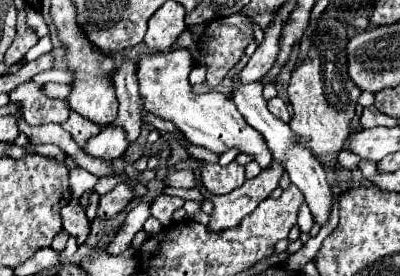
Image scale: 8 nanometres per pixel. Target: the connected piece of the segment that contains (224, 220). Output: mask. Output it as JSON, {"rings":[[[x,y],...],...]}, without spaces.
{"rings":[[[278,161],[272,163],[270,169],[264,169],[256,179],[246,181],[242,187],[234,189],[228,195],[214,195],[201,187],[202,195],[214,203],[214,211],[210,213],[210,223],[206,225],[208,231],[224,231],[238,225],[248,213],[252,213],[260,201],[264,201],[270,191],[278,187],[280,175],[284,173]]]}

